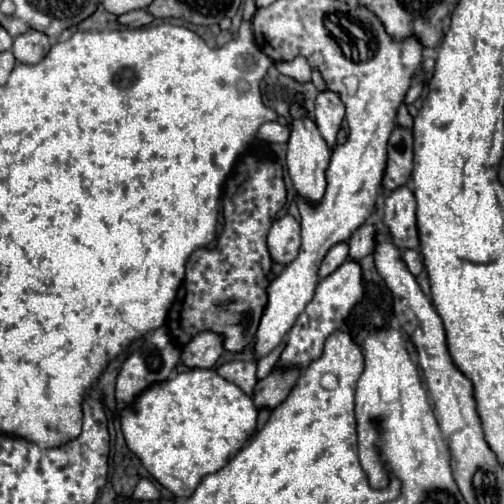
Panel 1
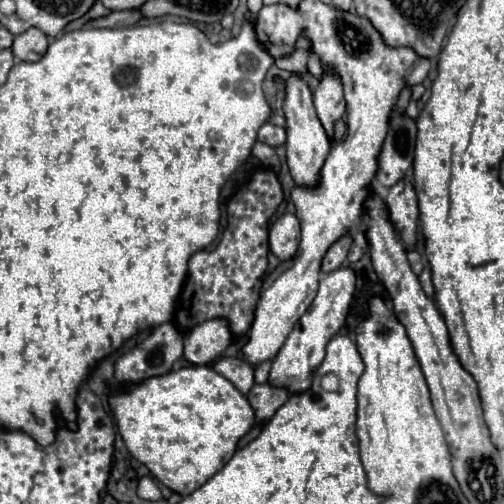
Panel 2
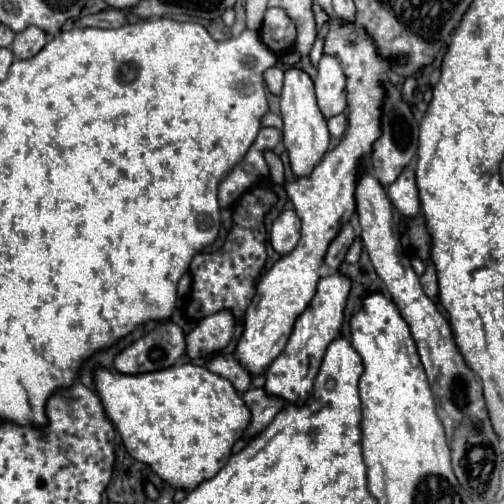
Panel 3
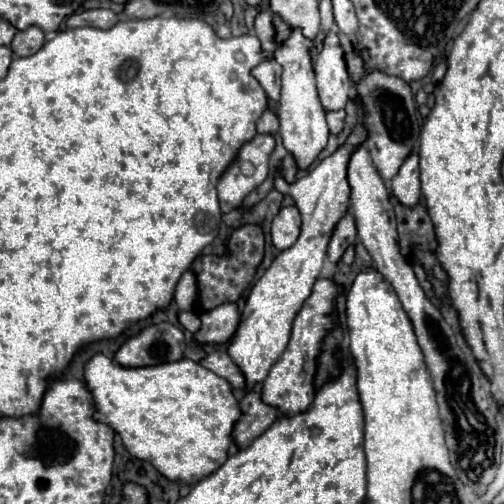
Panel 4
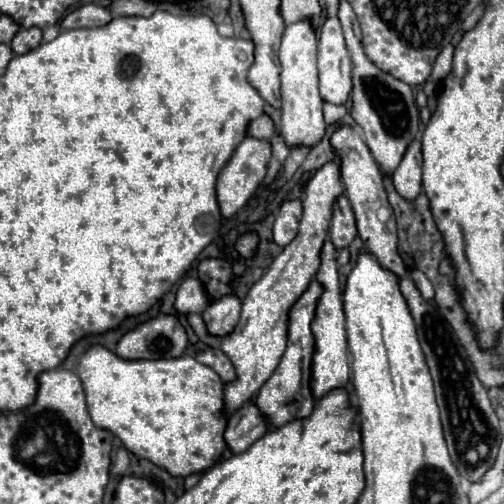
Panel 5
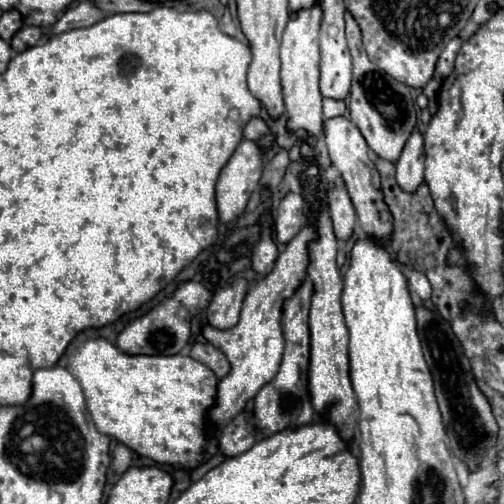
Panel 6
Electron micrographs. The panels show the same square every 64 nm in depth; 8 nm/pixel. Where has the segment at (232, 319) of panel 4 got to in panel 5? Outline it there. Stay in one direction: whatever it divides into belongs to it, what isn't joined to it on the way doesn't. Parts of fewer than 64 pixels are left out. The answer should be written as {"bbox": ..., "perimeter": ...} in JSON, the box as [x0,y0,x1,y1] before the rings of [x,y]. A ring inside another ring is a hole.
{"bbox":[202,294,240,336],"perimeter":[[[226,294],[218,300],[214,300],[204,312],[202,318],[206,322],[206,328],[214,336],[226,336],[234,330],[234,326],[240,320],[240,298],[236,294]]]}

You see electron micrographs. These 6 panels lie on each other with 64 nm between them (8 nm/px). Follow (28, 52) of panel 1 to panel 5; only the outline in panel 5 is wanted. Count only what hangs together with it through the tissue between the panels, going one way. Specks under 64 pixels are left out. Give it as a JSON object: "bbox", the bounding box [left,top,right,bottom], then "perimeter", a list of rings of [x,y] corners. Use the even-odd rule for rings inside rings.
{"bbox":[12,28,42,54],"perimeter":[[[20,28],[18,34],[12,38],[12,50],[14,54],[26,54],[34,50],[42,40],[42,30],[40,28]]]}

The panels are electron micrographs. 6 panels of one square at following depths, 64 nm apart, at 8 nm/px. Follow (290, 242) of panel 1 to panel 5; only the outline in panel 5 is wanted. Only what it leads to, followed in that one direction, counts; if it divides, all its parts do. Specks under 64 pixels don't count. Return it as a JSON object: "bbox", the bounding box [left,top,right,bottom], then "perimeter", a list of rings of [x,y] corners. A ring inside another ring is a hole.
{"bbox":[274,198,302,246],"perimeter":[[[298,198],[282,202],[274,220],[274,242],[280,246],[290,244],[298,232],[300,218],[302,218],[302,202]]]}

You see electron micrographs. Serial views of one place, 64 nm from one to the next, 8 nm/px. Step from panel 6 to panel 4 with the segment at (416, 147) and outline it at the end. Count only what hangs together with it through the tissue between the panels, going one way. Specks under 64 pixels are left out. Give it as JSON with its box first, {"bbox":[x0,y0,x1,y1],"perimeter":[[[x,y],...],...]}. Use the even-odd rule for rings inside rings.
{"bbox":[392,154,422,208],"perimeter":[[[410,154],[408,160],[400,166],[398,174],[392,178],[392,194],[400,200],[400,204],[412,208],[418,204],[422,192],[420,192],[420,170],[418,170],[418,154]]]}

